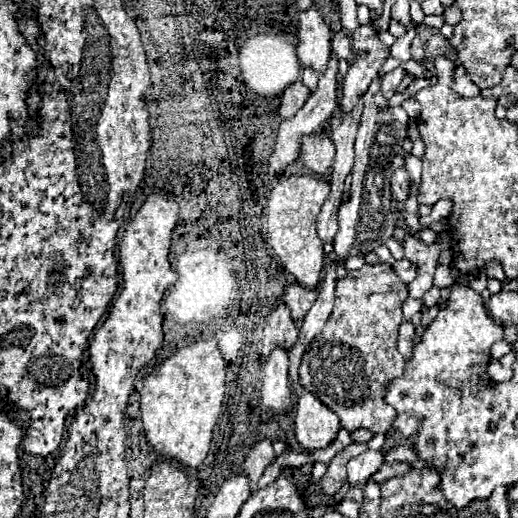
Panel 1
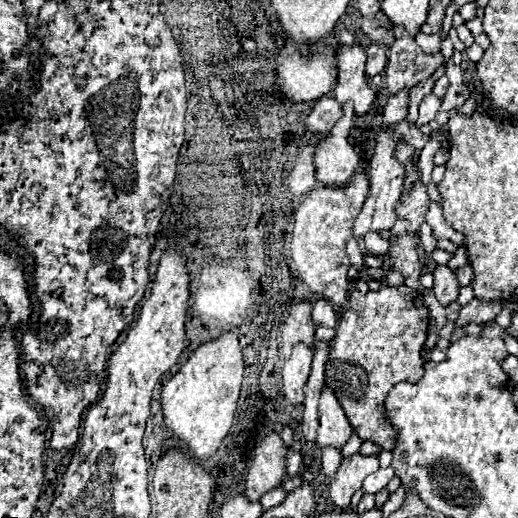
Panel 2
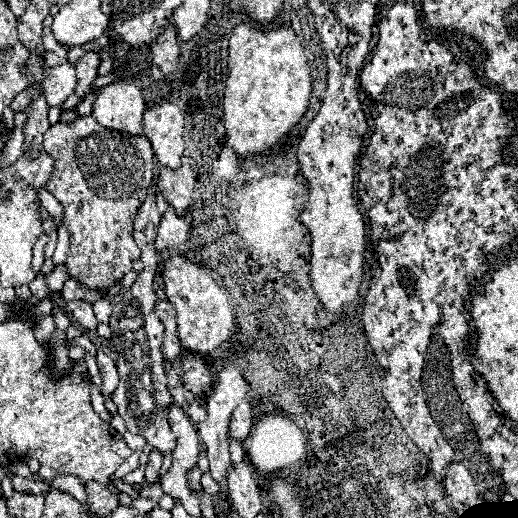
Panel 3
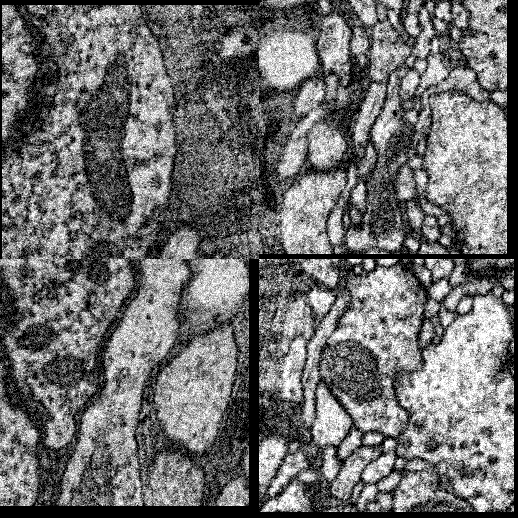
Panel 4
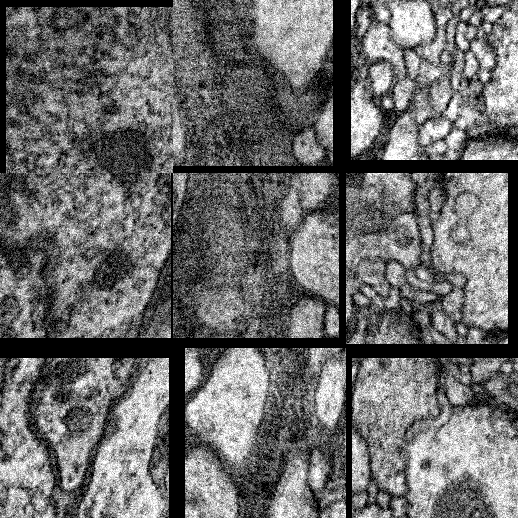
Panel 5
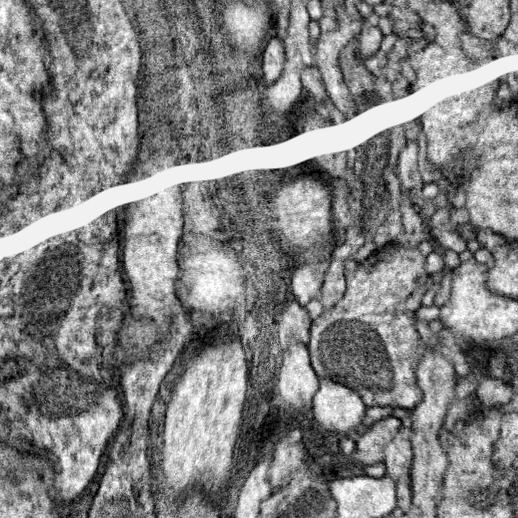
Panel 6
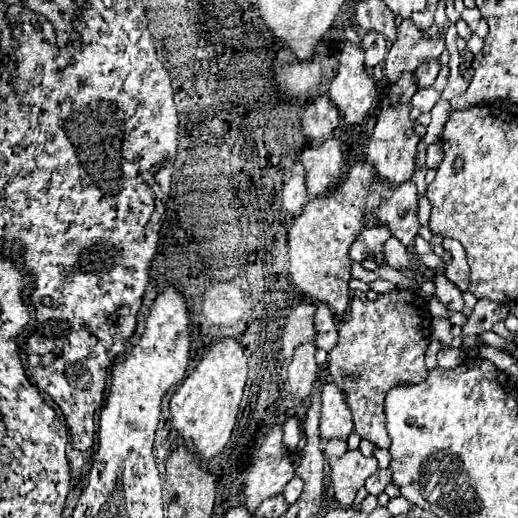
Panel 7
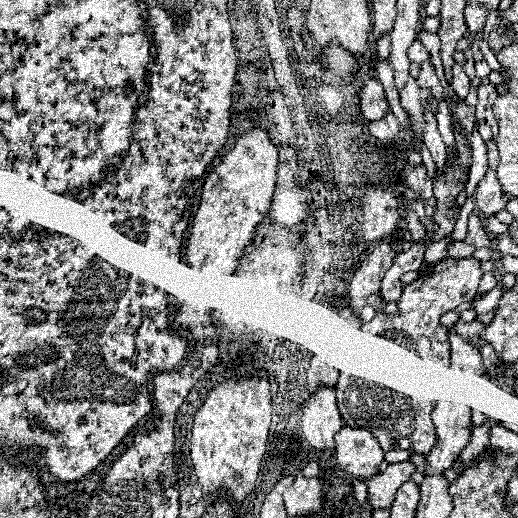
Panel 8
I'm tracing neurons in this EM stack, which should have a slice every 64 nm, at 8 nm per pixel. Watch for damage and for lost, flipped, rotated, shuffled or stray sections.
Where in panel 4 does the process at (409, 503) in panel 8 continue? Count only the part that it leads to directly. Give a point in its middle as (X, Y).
(383, 466)

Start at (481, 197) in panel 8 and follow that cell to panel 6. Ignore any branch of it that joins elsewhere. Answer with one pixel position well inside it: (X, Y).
(407, 160)

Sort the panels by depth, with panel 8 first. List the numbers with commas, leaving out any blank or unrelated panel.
8, 6, 3, 1, 4, 2, 7, 5

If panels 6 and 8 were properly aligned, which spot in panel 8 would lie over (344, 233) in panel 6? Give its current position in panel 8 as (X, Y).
(408, 242)

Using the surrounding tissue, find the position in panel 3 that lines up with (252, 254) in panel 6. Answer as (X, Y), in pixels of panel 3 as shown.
(236, 256)

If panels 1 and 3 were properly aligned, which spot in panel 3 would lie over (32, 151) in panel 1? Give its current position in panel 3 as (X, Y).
(474, 287)

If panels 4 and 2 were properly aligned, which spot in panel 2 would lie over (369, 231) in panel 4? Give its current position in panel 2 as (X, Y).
(386, 248)

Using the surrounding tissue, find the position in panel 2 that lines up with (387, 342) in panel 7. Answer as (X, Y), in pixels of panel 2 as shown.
(385, 339)

